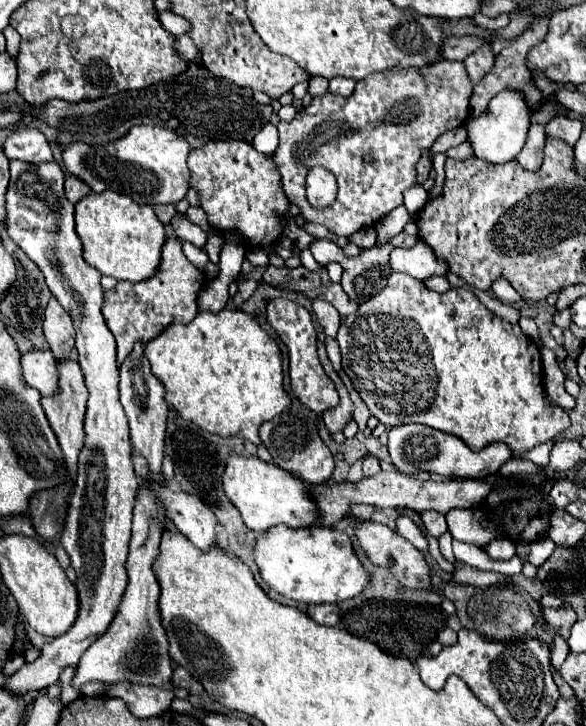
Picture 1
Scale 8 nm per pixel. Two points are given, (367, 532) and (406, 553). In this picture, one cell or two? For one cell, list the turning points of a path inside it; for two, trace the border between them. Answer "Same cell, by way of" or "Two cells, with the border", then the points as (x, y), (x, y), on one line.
Same cell, by way of (378, 543), (397, 553)

